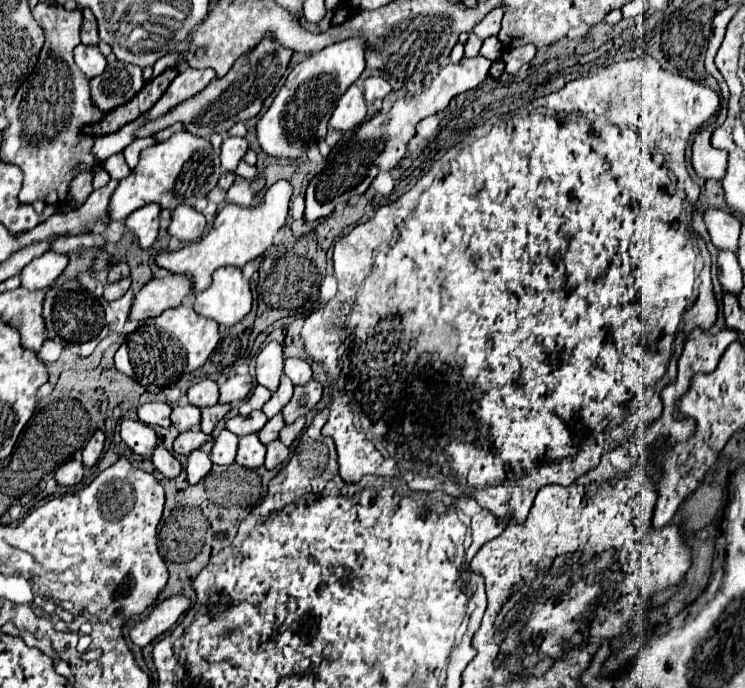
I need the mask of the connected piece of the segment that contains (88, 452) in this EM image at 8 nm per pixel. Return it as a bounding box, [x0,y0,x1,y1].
[83,431,105,467]

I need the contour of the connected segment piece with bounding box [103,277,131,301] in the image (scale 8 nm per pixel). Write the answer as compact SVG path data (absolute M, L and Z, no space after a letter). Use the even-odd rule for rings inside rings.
M125 277L125 279L117 281L117 283L111 283L111 285L107 285L107 287L105 287L103 297L107 297L107 301L119 299L119 297L123 297L123 295L125 295L125 291L129 289L129 285L131 285L131 277Z

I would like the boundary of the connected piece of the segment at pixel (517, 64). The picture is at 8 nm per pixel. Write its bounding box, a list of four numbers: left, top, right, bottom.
[503,43,537,73]

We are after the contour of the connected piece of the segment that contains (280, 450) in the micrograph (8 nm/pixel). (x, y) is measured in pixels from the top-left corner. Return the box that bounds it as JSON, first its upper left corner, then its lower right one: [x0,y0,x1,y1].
[265,441,291,469]

